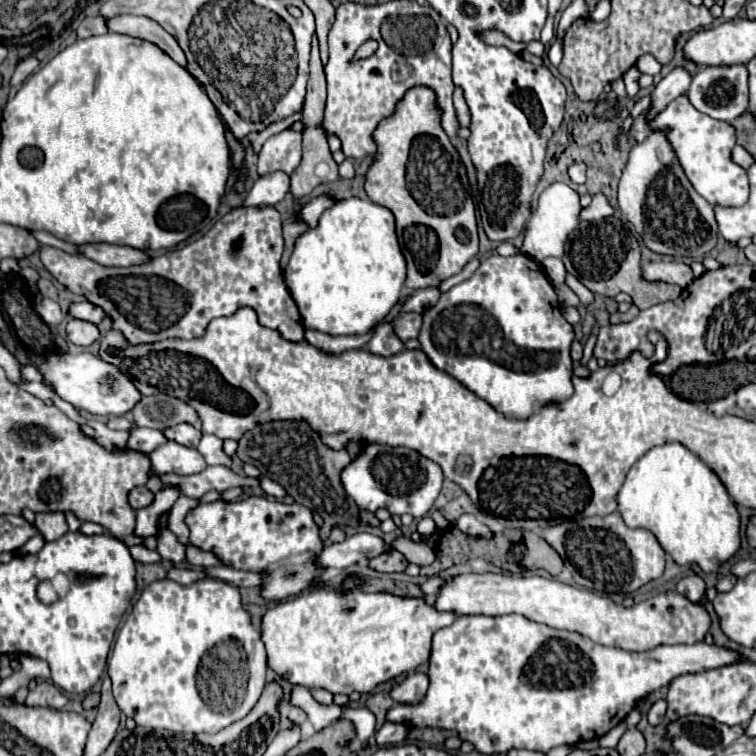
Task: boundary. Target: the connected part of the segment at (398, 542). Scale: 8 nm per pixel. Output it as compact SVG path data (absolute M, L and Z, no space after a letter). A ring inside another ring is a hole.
M405 536L395 538L393 540L393 548L397 552L401 552L409 562L419 564L419 566L427 566L427 564L431 564L435 560L433 548L429 548L423 542L413 542L411 538L405 538Z

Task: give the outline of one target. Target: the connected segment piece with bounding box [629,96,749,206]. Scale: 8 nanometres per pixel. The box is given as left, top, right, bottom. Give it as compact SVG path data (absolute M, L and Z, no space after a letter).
M679 96L673 100L663 112L657 114L653 122L645 122L645 114L635 118L631 126L631 140L641 142L645 136L653 130L669 130L669 142L673 144L677 158L681 160L681 166L693 184L693 188L709 200L713 206L741 206L749 198L749 182L747 182L747 172L733 164L729 160L729 152L735 146L735 130L727 122L713 120L701 112L697 112L691 102L685 96Z

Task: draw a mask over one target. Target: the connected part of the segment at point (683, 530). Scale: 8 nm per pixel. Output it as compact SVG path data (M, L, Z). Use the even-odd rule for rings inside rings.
M679 442L655 446L645 456L641 456L629 470L617 494L617 502L625 524L629 528L651 530L663 550L681 566L695 562L703 572L715 572L717 566L733 558L735 552L741 548L741 516L737 504L729 496L715 470L709 468L697 454L693 454Z

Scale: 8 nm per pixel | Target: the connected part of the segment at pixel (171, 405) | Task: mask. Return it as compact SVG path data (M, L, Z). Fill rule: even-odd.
M169 394L143 396L133 408L133 416L137 426L147 426L155 430L165 430L181 422L189 422L189 424L199 422L197 410L193 406Z

